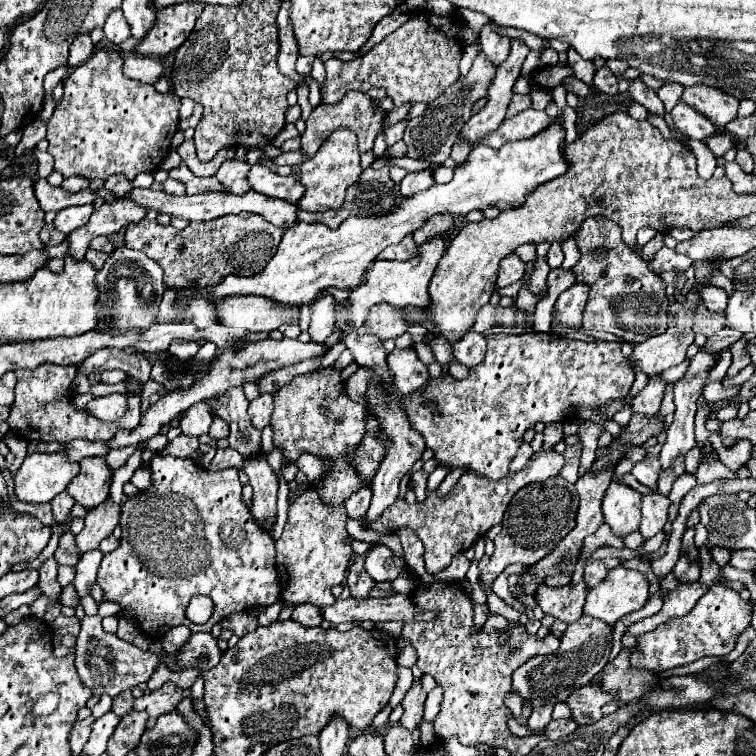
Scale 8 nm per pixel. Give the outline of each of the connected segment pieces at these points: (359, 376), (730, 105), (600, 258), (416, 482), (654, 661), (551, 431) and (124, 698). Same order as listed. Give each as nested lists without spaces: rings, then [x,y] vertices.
[[[359,368],[349,380],[347,380],[347,396],[355,402],[363,402],[369,406],[369,398],[367,398],[367,388],[369,388],[369,382],[373,380],[373,374],[371,370],[367,368]]]
[[[705,84],[685,88],[681,100],[697,108],[717,128],[725,128],[725,124],[737,116],[737,108],[739,108],[739,100],[735,96],[725,94],[719,88],[705,86]]]
[[[593,216],[579,226],[575,242],[581,252],[579,262],[573,266],[575,282],[589,286],[589,300],[583,310],[581,328],[585,332],[611,332],[631,344],[661,334],[667,328],[667,284],[653,274],[633,248],[623,244],[621,228],[603,216]]]
[[[422,469],[414,473],[411,478],[417,502],[423,502],[423,500],[425,500],[427,496],[426,492],[427,478],[428,475],[426,475]]]
[[[713,584],[687,616],[671,618],[669,622],[657,626],[657,630],[637,636],[639,652],[631,656],[631,664],[651,672],[661,672],[697,662],[703,656],[725,656],[735,648],[739,634],[747,626],[751,626],[749,602],[741,600],[739,592],[723,584]]]
[[[549,424],[543,430],[545,442],[543,442],[543,450],[551,450],[557,442],[563,440],[563,426],[561,424]]]
[[[127,690],[127,692],[121,692],[115,700],[113,700],[113,712],[119,716],[119,718],[123,718],[125,714],[129,714],[131,710],[133,710],[133,696],[131,696],[131,690]]]

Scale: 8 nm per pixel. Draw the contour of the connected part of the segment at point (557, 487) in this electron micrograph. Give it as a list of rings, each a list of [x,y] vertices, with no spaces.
[[[561,476],[521,488],[521,492],[513,496],[509,508],[505,510],[501,522],[503,530],[493,540],[495,554],[491,556],[487,568],[481,571],[481,584],[491,586],[493,580],[511,564],[535,564],[537,560],[547,556],[547,552],[551,552],[551,548],[555,548],[555,544],[559,544],[559,540],[563,540],[563,536],[571,532],[571,528],[575,528],[577,502],[579,496],[573,484],[569,484]]]

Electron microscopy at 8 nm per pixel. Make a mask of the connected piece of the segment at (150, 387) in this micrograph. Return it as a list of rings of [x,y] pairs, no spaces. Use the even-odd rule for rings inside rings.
[[[149,379],[145,384],[143,384],[143,392],[141,397],[141,416],[146,412],[149,407],[149,397],[153,394],[159,394],[159,396],[164,396],[167,391],[164,391],[164,386],[157,383],[153,379]]]

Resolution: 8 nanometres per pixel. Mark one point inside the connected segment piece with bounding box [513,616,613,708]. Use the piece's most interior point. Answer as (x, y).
(585, 647)

